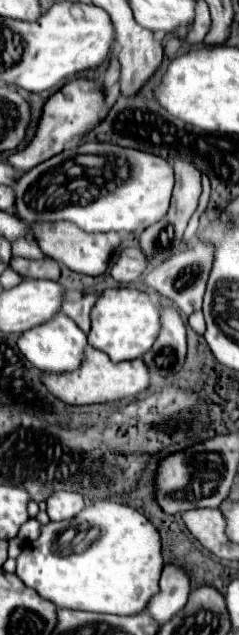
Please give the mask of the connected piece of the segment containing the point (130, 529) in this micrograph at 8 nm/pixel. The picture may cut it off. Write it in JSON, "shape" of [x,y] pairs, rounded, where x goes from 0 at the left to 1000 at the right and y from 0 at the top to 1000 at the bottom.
{"shape":[[[402,791],[301,819],[176,828],[167,847],[109,857],[67,885],[67,907],[243,957],[536,970],[594,964],[661,929],[669,841],[577,803],[485,791]]]}

